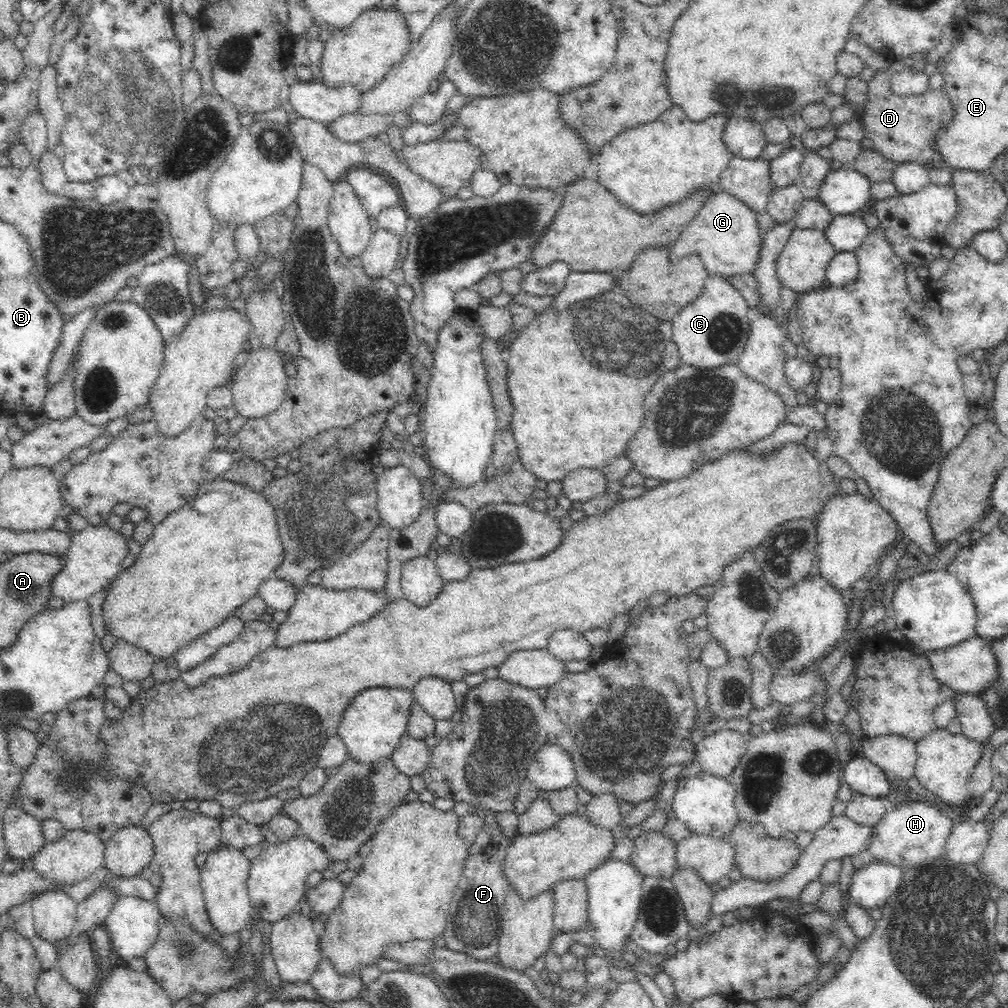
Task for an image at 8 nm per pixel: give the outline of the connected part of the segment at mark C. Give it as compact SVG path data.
M708 275L702 292L670 319L673 328L671 340L680 351L681 364L711 369L737 362L750 334L751 311L742 293L727 278Z

